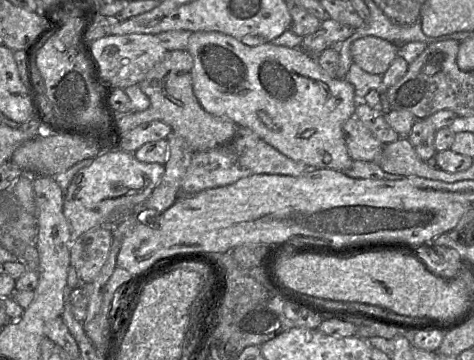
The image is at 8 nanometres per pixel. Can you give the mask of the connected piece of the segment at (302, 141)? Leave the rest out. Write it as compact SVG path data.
M192 32L188 40L187 51L190 53L193 60L192 68L192 83L193 93L197 98L201 107L208 113L226 118L234 122L238 127L245 127L256 133L262 140L274 147L288 158L303 163L315 169L333 169L344 172L352 164L344 140L343 125L354 116L358 100L355 96L355 89L351 83L345 79L332 78L326 74L317 64L316 60L303 52L299 48L288 48L277 46L271 42L256 46L248 46L230 35L220 32Z

